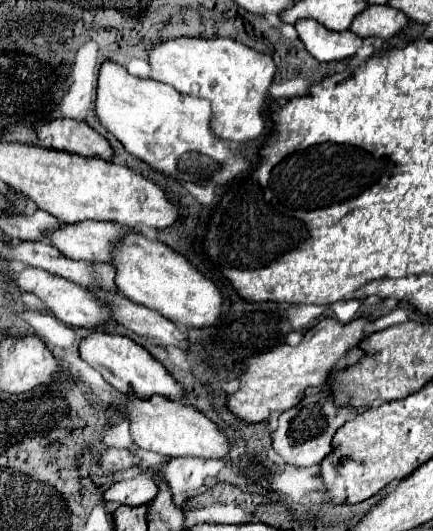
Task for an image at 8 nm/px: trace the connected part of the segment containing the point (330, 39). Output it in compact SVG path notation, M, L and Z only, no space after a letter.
M303 19L295 25L299 39L305 43L307 51L317 59L317 61L339 61L355 55L355 51L363 45L373 45L373 37L359 37L351 31L343 33L333 33L319 25L313 19Z

